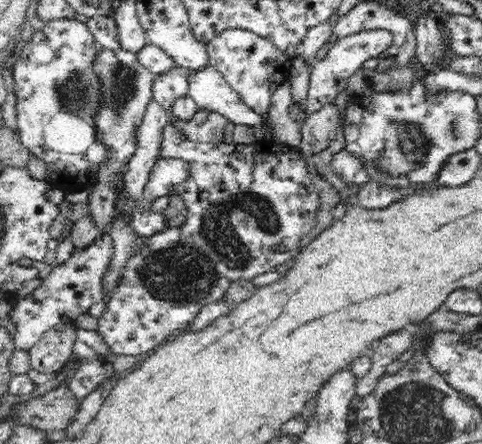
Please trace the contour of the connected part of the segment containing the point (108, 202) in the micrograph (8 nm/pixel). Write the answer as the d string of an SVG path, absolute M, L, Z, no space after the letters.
M97 45L94 47L96 50L91 58L90 71L98 81L98 98L97 109L91 119L95 141L101 144L105 154L86 186L84 218L93 222L94 228L104 235L110 235L114 226L121 221L122 225L127 225L134 236L150 237L165 228L163 214L150 213L140 198L130 205L129 209L122 206L121 202L125 201L126 172L128 172L128 162L135 151L137 128L146 105L153 98L151 84L156 76L137 60L137 55L122 47L114 49Z

